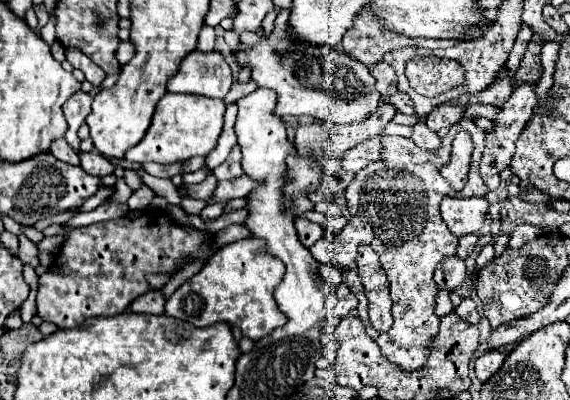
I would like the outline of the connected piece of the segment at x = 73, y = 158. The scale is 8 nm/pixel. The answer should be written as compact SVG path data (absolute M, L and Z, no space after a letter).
M62 138L62 140L54 140L54 144L50 144L50 152L62 160L62 162L68 162L68 164L80 164L78 162L78 156L74 152L74 148Z

